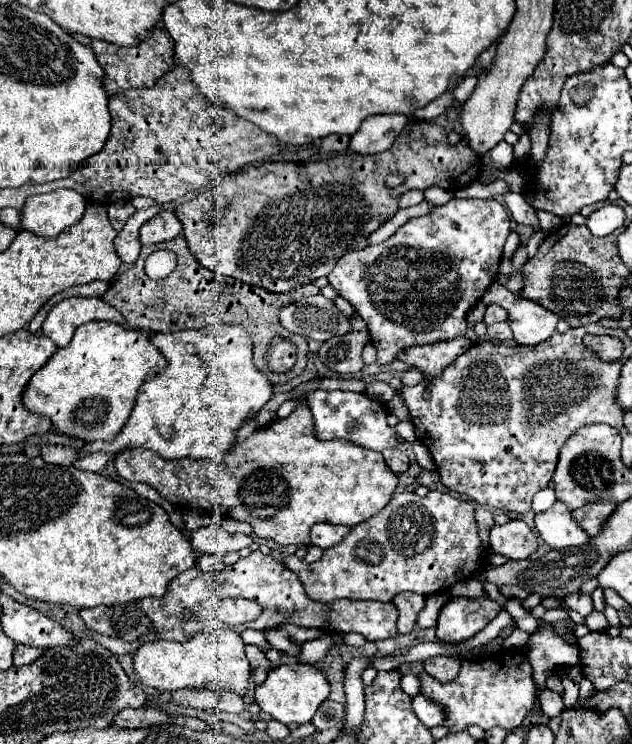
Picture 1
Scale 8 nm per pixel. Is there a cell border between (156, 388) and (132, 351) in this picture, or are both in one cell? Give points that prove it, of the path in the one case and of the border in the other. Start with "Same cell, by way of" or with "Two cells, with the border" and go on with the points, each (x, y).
Two cells, with the border (121, 430), (134, 409), (139, 389), (148, 380), (161, 373), (167, 366), (166, 358), (150, 342), (146, 332)

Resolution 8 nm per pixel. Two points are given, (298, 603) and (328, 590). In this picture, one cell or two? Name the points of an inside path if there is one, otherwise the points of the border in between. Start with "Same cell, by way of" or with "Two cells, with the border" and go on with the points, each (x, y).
Two cells, with the border (285, 563), (290, 570), (293, 570), (298, 575), (301, 587), (304, 587), (305, 595), (317, 603), (331, 604), (341, 599), (377, 600), (392, 603)

